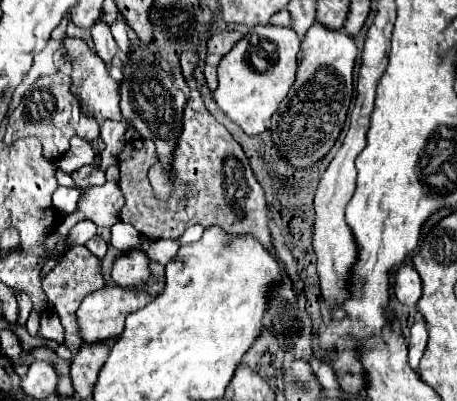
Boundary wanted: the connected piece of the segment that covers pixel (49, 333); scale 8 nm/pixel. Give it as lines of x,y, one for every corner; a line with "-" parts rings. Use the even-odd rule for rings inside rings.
57,314
45,316
45,320
41,320
41,330
39,330
39,334
41,334
43,338
51,338
51,340
55,340
55,342
61,344
61,342
65,340
65,330
61,328
59,316
57,316

